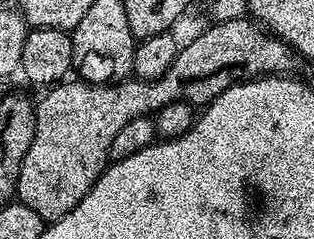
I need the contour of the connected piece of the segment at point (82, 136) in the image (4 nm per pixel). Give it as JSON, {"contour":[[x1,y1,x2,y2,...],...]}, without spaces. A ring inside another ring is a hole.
{"contour":[[236,17,230,21,219,21,210,24,210,29,205,29,194,41,189,41,180,46,175,55,175,63,163,71,157,81,138,81,126,79,108,85,90,85,80,79,62,80,52,86,49,93,40,102,36,102,37,122,35,135,31,139,31,147,27,147,27,155,23,155,19,167,17,180,16,200,22,205,31,207,35,215,39,215,46,223,58,221,67,215,91,191,93,184,101,177,106,165,111,161,111,143,131,119,139,119,157,114,167,103,188,101,194,107,204,107,213,101,223,91,232,85,240,85,243,81,255,81,259,77,275,77,289,75,294,72,298,54,291,46,280,37,270,33,256,20]]}

